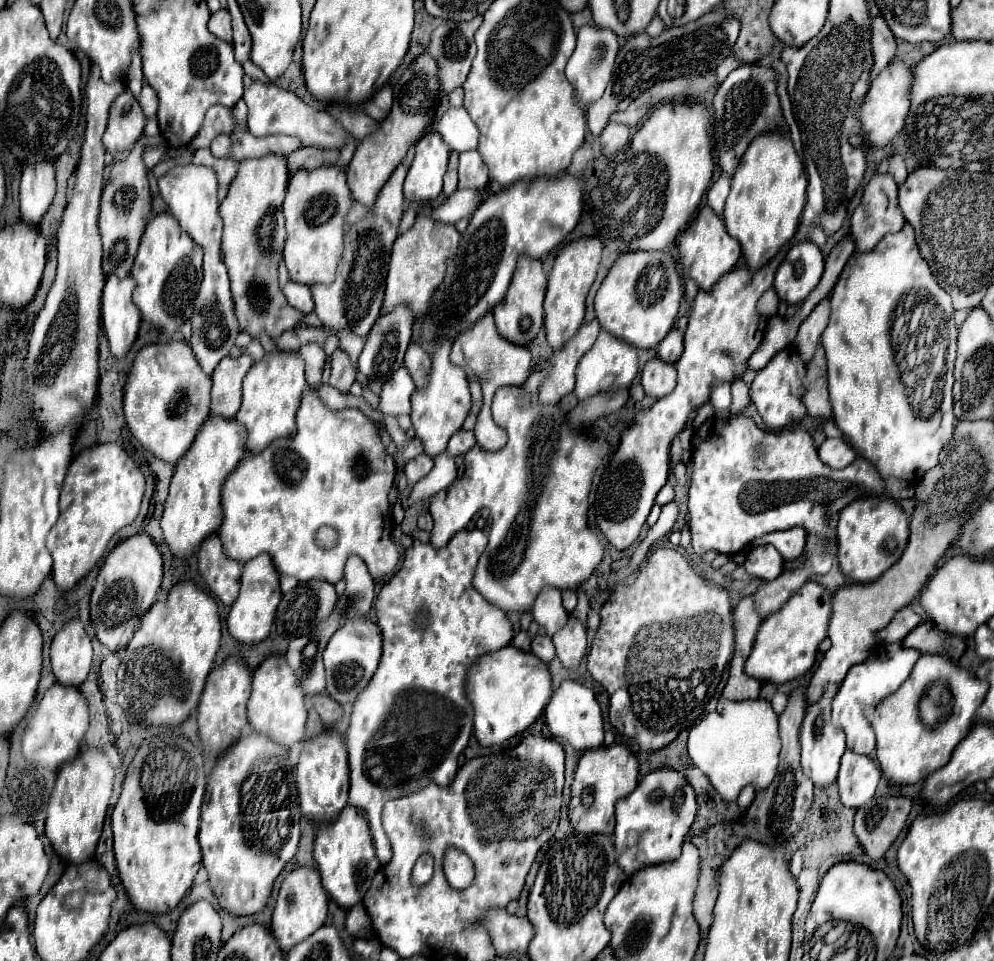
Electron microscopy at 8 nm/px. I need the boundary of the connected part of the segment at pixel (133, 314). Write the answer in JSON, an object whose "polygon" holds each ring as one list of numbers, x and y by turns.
{"polygon":[[116,274,106,278,102,296,102,324,114,356,122,358,134,344,140,328,140,310,132,302,136,282,132,276,120,280]]}

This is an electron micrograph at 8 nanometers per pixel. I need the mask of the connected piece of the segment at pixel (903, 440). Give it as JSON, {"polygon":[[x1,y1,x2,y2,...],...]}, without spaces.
{"polygon":[[906,224,900,232,884,236,874,250,848,260,832,290,832,316,822,334,836,426,852,448,878,468,882,478,896,476,908,482,920,480,924,472,938,464,938,456,952,440,958,424,952,412,952,396,944,390,940,392,936,418,916,418,894,360,890,342,892,312,902,294,918,288,942,292,928,262,918,252,912,226]]}

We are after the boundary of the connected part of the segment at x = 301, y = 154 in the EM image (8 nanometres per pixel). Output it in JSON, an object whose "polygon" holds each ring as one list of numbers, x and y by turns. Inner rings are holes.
{"polygon":[[304,148,304,150,298,150,298,152,292,152,288,156,288,168,290,172,294,174,296,170,312,170,312,168,318,168,322,166,324,162,328,166,336,164,338,160,338,150,320,150,320,148]]}

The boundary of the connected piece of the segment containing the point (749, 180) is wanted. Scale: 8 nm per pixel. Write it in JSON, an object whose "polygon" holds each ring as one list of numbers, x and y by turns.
{"polygon":[[774,132,752,140,752,146,748,146,736,174,732,176,732,190,724,206,728,234,740,242,752,274,768,264,778,250,794,238,806,204,806,186,808,176,786,136]]}

